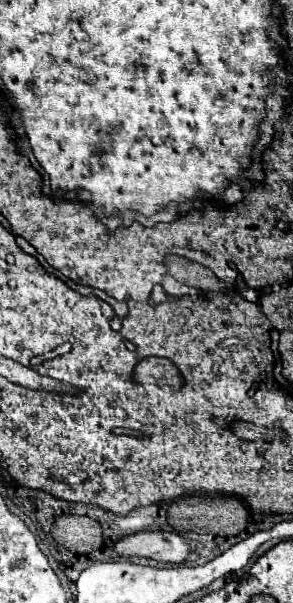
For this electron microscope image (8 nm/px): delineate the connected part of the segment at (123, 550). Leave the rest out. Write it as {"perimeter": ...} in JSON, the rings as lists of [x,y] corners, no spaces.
{"perimeter":[[[136,532],[114,544],[118,556],[152,558],[164,564],[184,562],[192,550],[178,532]]]}

